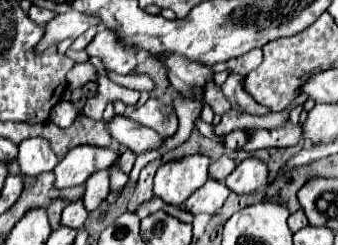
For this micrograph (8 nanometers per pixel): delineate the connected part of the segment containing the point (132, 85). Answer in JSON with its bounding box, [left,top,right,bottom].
[107,70,155,92]

